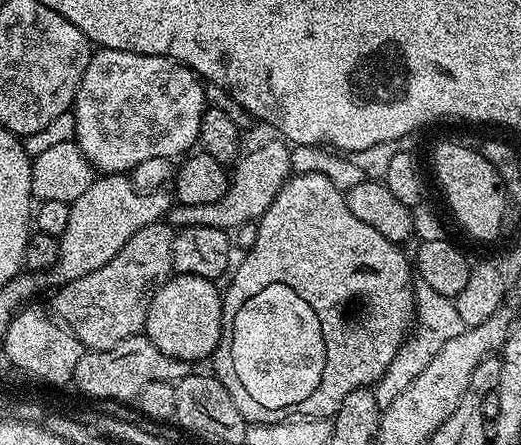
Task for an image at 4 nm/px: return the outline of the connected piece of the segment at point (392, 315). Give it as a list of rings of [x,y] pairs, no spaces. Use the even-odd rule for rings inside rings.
[[[316,172],[294,174],[293,177],[286,181],[280,188],[276,200],[272,200],[272,204],[266,209],[264,216],[258,219],[254,231],[253,246],[245,251],[246,255],[243,256],[242,263],[240,263],[239,266],[237,263],[237,265],[233,267],[232,273],[229,275],[228,285],[232,287],[232,292],[238,292],[238,286],[264,286],[264,284],[268,284],[270,280],[274,280],[274,282],[288,282],[288,278],[304,278],[304,276],[326,276],[326,278],[344,278],[344,280],[346,280],[346,290],[344,290],[344,294],[340,296],[340,302],[338,302],[338,304],[336,304],[336,302],[334,302],[334,304],[330,304],[330,302],[318,304],[318,306],[320,306],[320,312],[330,312],[328,320],[334,322],[332,330],[328,332],[328,346],[326,346],[330,358],[328,358],[328,364],[324,366],[324,372],[322,372],[322,376],[320,376],[320,380],[318,380],[318,386],[314,388],[312,396],[306,396],[306,394],[302,392],[302,400],[300,400],[300,420],[313,420],[315,418],[333,419],[340,408],[340,404],[344,404],[344,398],[346,396],[357,390],[373,387],[375,385],[373,382],[380,381],[389,370],[392,370],[394,361],[398,355],[398,349],[400,349],[402,343],[406,341],[416,321],[416,311],[414,308],[414,284],[416,274],[412,269],[411,259],[409,262],[409,260],[406,259],[405,252],[402,250],[405,249],[403,249],[399,243],[393,242],[392,240],[384,240],[384,236],[380,236],[380,232],[376,232],[376,228],[372,228],[369,224],[364,224],[362,221],[356,220],[356,216],[352,216],[352,212],[348,212],[345,193],[338,190],[336,184],[332,184],[332,180],[328,180],[328,176],[320,176]],[[254,272],[268,272],[270,276],[256,278],[256,280],[258,280],[258,284],[256,284],[256,280],[252,280],[252,278],[254,278]],[[244,276],[248,278],[246,284],[244,284],[244,282],[238,284],[238,278],[244,278]]]

